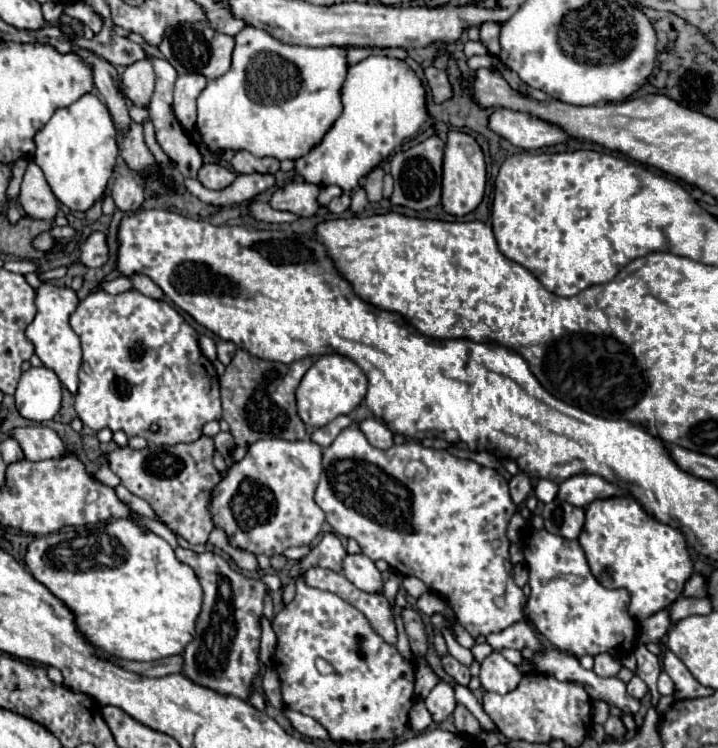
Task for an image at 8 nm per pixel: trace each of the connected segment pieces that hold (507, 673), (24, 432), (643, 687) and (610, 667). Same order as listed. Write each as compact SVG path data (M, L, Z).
M493 652L487 656L481 664L479 672L481 688L485 692L497 692L497 694L507 694L517 688L521 680L521 672L517 670L515 664L507 662L499 652Z
M15 428L13 436L21 444L27 460L65 458L65 446L51 428Z
M633 676L629 682L627 682L627 694L633 696L633 698L643 698L647 692L647 684L639 678L639 676Z
M599 654L595 656L595 668L593 672L601 678L609 678L609 676L615 676L617 672L621 670L621 662L609 654Z

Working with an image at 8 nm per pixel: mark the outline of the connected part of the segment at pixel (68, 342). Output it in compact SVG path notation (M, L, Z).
M43 282L35 290L35 306L37 306L37 316L35 320L27 326L25 334L35 346L35 354L41 358L41 362L51 368L63 386L69 388L69 392L77 392L77 372L81 366L81 344L79 336L71 330L69 326L69 316L77 308L79 298L71 288L57 288L51 282Z

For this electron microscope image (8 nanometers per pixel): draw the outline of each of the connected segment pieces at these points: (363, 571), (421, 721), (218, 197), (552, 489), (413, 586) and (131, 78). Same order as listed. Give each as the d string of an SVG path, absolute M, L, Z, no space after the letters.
M363 552L359 554L345 554L343 558L343 574L349 582L353 582L363 592L381 592L381 572L375 568L373 560L367 558Z
M417 700L415 706L411 708L408 724L412 730L415 730L415 732L425 732L425 730L433 724L431 714L429 714L429 710L425 708L423 700Z
M239 174L231 186L225 190L209 190L205 188L199 180L185 178L183 180L187 190L197 196L205 204L213 206L227 206L227 204L239 204L239 202L249 202L257 194L265 192L275 184L275 176L271 174Z
M539 480L537 486L535 486L535 496L541 500L541 502L553 502L555 496L557 496L557 490L559 486L551 480Z
M405 576L405 578L403 578L403 588L405 588L407 594L411 594L413 598L421 596L421 594L427 590L427 586L425 586L419 578L413 578L413 576Z
M139 60L125 68L121 90L123 94L141 108L147 108L155 88L155 72L149 60Z

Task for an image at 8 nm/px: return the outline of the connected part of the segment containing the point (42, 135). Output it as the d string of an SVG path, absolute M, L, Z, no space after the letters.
M83 94L67 108L55 110L53 118L35 136L35 164L43 170L53 194L71 210L89 210L103 198L115 160L119 156L117 130L107 106L95 94Z

